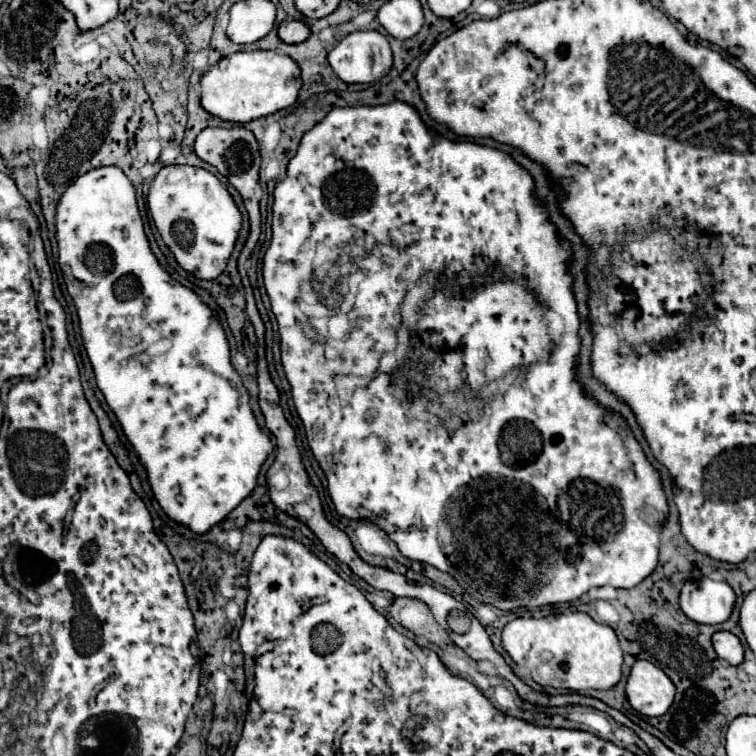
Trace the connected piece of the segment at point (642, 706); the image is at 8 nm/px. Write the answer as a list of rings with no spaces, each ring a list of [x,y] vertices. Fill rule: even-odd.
[[[637,660],[627,678],[625,691],[629,704],[643,716],[661,716],[669,710],[675,684],[669,676],[647,660]]]

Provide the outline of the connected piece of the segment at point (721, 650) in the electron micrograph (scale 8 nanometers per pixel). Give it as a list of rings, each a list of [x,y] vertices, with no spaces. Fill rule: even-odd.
[[[715,632],[713,648],[715,648],[717,656],[727,660],[731,666],[739,666],[743,662],[741,640],[731,632]]]

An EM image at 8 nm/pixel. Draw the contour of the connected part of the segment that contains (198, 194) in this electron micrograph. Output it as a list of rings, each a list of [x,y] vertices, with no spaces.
[[[165,166],[151,182],[147,204],[159,234],[183,270],[203,280],[213,280],[225,270],[243,214],[217,176],[195,166]]]

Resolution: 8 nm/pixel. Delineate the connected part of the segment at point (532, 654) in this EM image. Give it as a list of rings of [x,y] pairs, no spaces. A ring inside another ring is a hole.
[[[580,611],[551,614],[543,618],[518,617],[503,630],[503,648],[519,664],[531,670],[531,678],[541,686],[571,692],[607,690],[621,680],[623,654],[611,626],[595,622]]]

